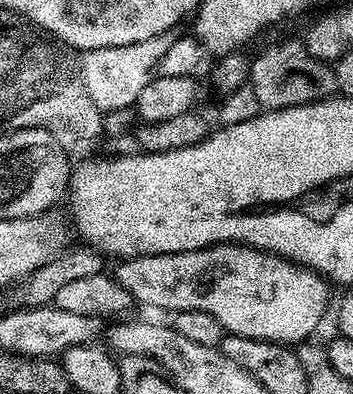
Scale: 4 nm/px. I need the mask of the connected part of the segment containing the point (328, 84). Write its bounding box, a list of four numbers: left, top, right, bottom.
[246,39,336,109]

